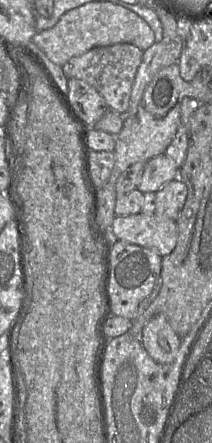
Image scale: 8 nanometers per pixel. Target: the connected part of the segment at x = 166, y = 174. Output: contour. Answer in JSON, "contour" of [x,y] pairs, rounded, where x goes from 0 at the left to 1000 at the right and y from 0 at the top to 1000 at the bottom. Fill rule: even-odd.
{"contour":[[[759,348],[693,366],[646,427],[670,436],[736,436],[783,413],[830,402],[844,402],[844,381],[802,354]]]}

